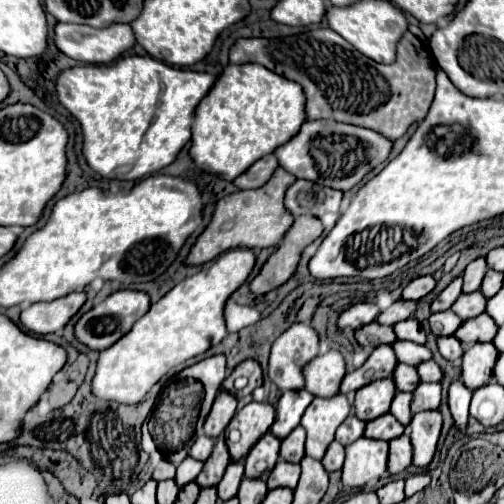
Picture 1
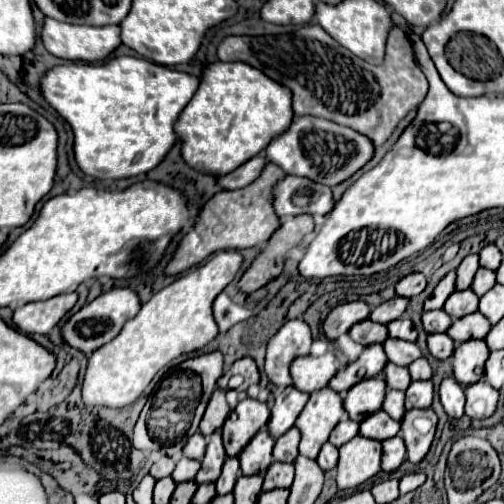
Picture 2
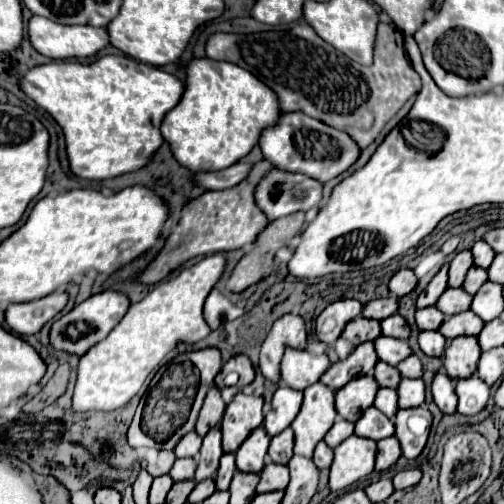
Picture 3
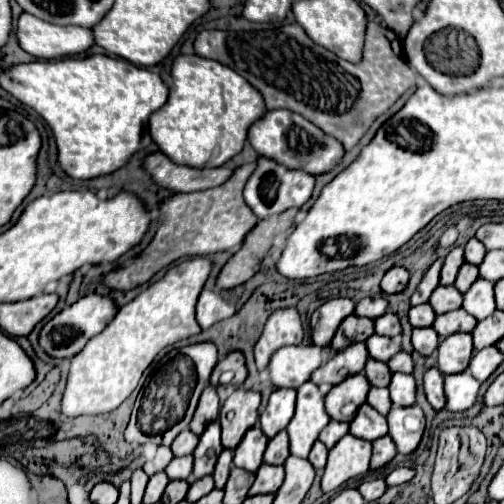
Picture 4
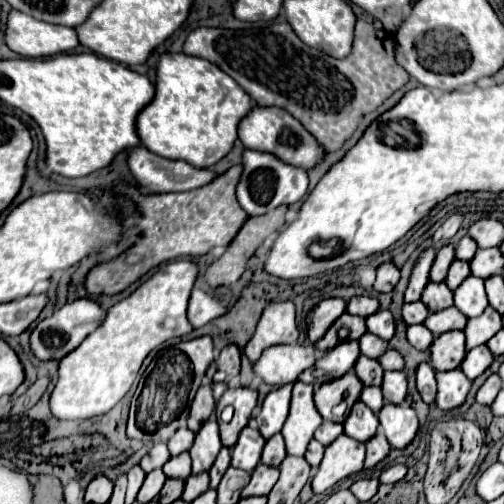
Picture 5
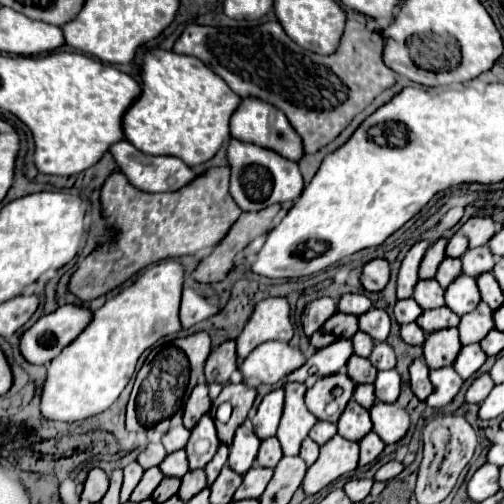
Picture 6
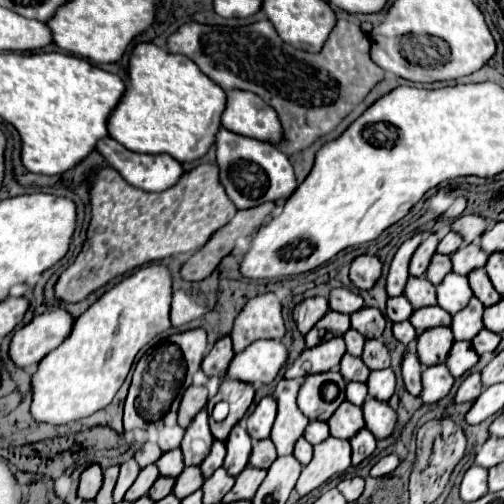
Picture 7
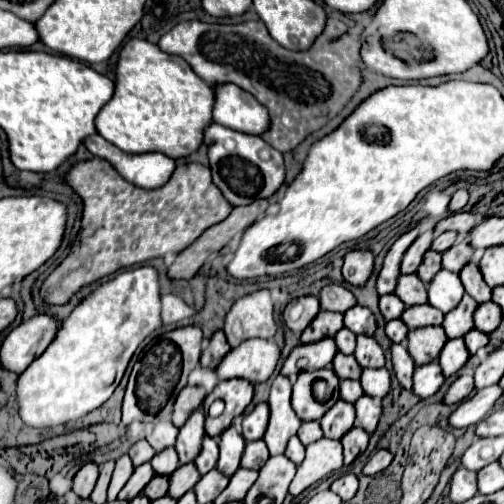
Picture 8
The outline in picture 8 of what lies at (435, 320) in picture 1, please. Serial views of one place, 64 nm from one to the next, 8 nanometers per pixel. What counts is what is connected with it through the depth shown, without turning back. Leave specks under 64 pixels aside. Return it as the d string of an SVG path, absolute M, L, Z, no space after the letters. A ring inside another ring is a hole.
M388 294L388 296L378 298L378 308L386 320L394 320L394 318L400 318L400 314L406 306L402 300L398 300L398 296Z

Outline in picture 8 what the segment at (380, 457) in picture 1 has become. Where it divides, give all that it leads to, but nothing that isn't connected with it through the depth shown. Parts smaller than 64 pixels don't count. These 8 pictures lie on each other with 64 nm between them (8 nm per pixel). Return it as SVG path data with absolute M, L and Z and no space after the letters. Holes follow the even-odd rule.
M322 438L306 446L304 460L296 466L296 476L288 488L292 496L298 496L308 486L316 484L324 476L330 476L342 466L342 444L338 440Z

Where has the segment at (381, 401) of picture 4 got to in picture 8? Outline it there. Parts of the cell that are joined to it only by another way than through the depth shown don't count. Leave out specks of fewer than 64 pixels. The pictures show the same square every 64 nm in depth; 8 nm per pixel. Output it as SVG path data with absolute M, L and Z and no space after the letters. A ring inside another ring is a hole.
M342 380L340 382L340 398L344 398L346 402L356 402L362 394L364 394L364 390L358 380Z

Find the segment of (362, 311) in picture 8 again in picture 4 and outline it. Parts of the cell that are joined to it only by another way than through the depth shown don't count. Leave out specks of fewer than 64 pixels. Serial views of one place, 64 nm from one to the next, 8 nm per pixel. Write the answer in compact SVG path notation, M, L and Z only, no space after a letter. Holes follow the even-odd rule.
M386 312L386 314L382 314L382 316L378 316L378 318L374 320L374 328L376 328L376 334L394 338L394 336L400 334L400 322L398 322L398 316L392 314L392 312Z

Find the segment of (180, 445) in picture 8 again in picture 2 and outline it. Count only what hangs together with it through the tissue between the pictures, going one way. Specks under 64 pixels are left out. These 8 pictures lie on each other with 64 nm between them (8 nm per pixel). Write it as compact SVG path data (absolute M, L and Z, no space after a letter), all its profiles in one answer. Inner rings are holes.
M214 432L212 436L208 436L208 448L206 448L204 458L202 458L202 468L200 468L200 472L196 474L194 480L198 484L216 482L218 476L220 476L224 458L226 458L226 452L222 448L222 434Z

